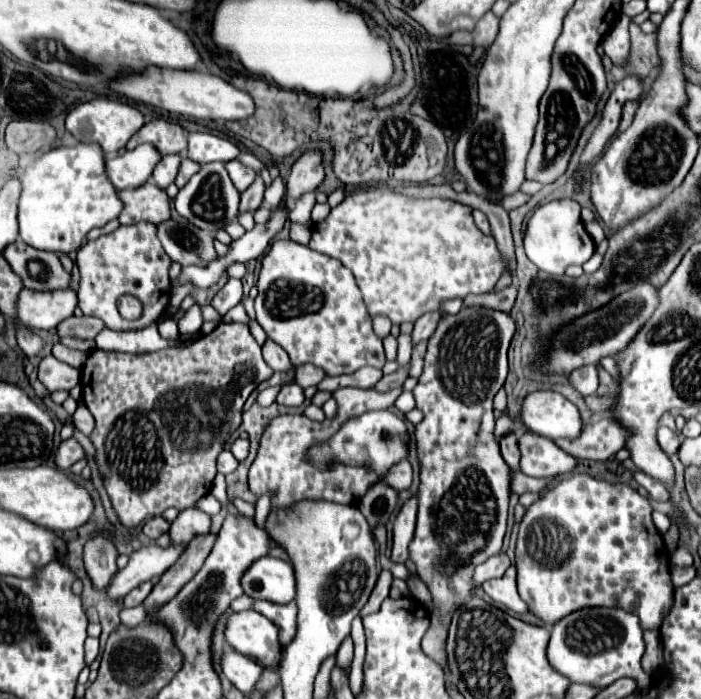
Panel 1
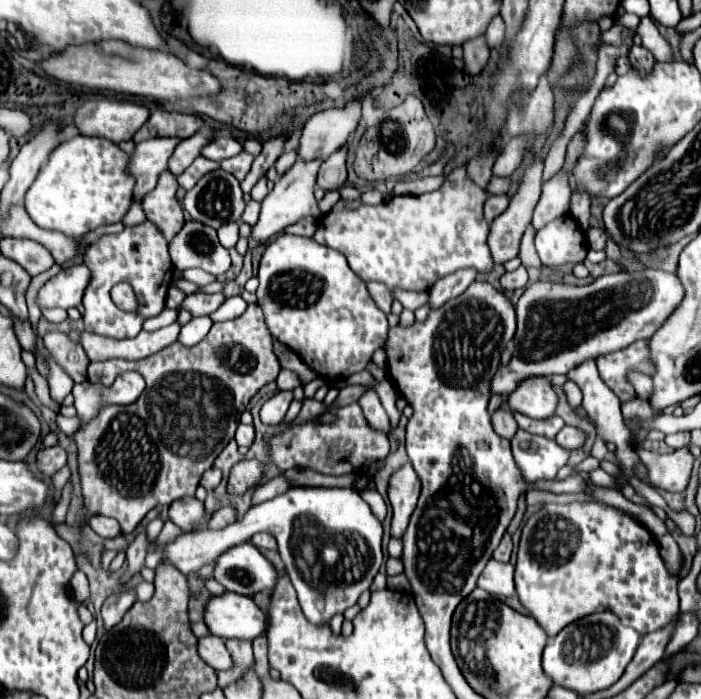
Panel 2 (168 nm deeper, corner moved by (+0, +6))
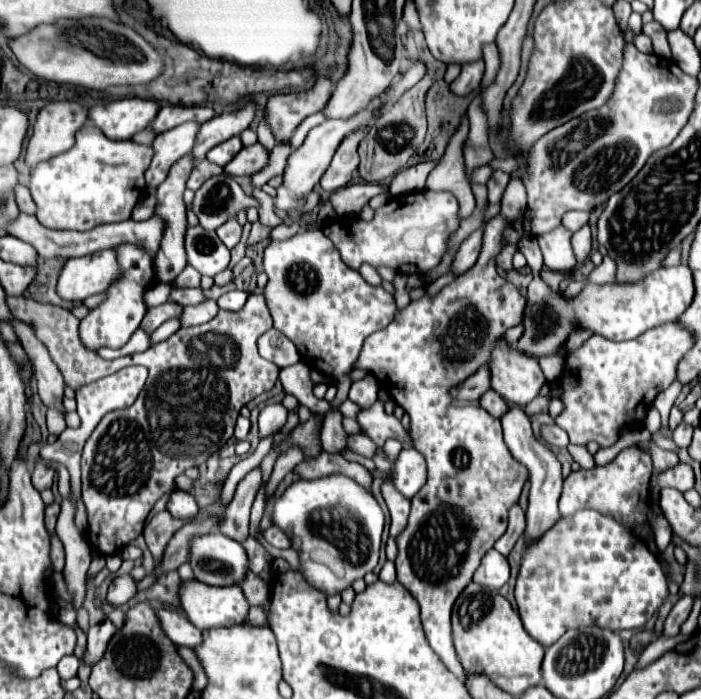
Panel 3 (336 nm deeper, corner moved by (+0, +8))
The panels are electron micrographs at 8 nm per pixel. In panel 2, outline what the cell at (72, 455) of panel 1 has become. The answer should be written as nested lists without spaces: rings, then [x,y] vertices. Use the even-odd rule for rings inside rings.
[[[58,445],[40,449],[40,453],[38,453],[38,467],[46,475],[54,475],[58,469],[62,469],[66,465],[66,461],[68,461],[68,453]]]

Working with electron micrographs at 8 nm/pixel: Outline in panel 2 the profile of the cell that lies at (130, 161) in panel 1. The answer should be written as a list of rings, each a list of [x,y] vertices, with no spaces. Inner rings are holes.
[[[160,137],[160,139],[146,139],[136,145],[134,153],[130,155],[128,163],[128,175],[134,177],[134,201],[140,201],[148,191],[154,189],[158,175],[166,169],[168,157],[172,155],[172,149],[176,147],[174,137]]]

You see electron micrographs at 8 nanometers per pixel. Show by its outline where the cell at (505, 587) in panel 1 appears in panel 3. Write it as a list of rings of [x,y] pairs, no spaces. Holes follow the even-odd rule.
[[[496,549],[488,551],[482,557],[480,567],[474,573],[474,581],[482,587],[490,587],[490,589],[500,589],[510,577],[510,567],[504,555],[500,555]]]

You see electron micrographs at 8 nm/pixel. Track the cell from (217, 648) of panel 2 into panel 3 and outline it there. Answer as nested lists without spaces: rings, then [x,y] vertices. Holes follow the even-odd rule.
[[[164,607],[154,609],[156,617],[160,621],[160,627],[164,629],[164,635],[176,643],[176,645],[186,645],[186,647],[194,647],[200,643],[202,639],[202,631],[196,629],[182,611],[170,611]]]

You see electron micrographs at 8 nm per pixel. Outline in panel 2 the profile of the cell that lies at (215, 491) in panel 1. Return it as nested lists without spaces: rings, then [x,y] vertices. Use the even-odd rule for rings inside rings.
[[[292,487],[292,489],[284,491],[282,495],[276,495],[270,501],[250,507],[244,517],[236,519],[232,525],[228,525],[220,531],[180,533],[176,539],[168,541],[168,543],[154,545],[146,553],[144,567],[156,569],[160,563],[170,563],[176,569],[180,569],[184,575],[188,575],[188,573],[200,569],[200,565],[204,565],[212,559],[218,559],[228,549],[246,543],[254,533],[260,533],[260,531],[266,531],[276,537],[280,557],[286,561],[286,573],[298,593],[300,607],[304,611],[306,619],[316,627],[328,625],[334,615],[344,613],[348,607],[356,605],[358,597],[366,589],[370,589],[372,579],[376,577],[380,563],[382,563],[382,551],[380,551],[382,525],[380,525],[380,521],[376,521],[376,517],[372,517],[368,503],[360,497],[358,489],[354,489],[354,487]]]

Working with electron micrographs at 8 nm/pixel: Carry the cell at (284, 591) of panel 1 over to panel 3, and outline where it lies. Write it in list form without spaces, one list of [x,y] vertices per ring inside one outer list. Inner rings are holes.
[[[220,531],[196,535],[190,541],[188,565],[192,567],[194,577],[208,585],[240,583],[248,571],[244,547]]]

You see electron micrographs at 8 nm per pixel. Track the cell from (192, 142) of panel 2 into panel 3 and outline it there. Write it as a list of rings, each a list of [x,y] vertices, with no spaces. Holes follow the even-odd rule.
[[[248,101],[238,111],[216,115],[214,119],[210,119],[208,123],[204,123],[200,127],[200,133],[198,133],[196,145],[192,149],[192,155],[200,161],[206,159],[208,149],[212,149],[212,147],[228,141],[230,137],[240,135],[244,129],[248,129],[254,115],[256,115],[256,103],[254,101]]]

